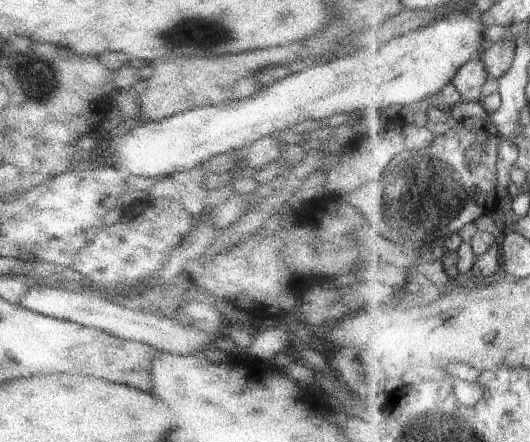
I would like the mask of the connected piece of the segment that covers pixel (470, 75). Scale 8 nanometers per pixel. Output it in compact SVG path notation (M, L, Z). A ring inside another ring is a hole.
M471 58L466 65L455 75L451 82L461 94L462 102L480 102L482 100L481 90L487 82L488 70L480 58Z

